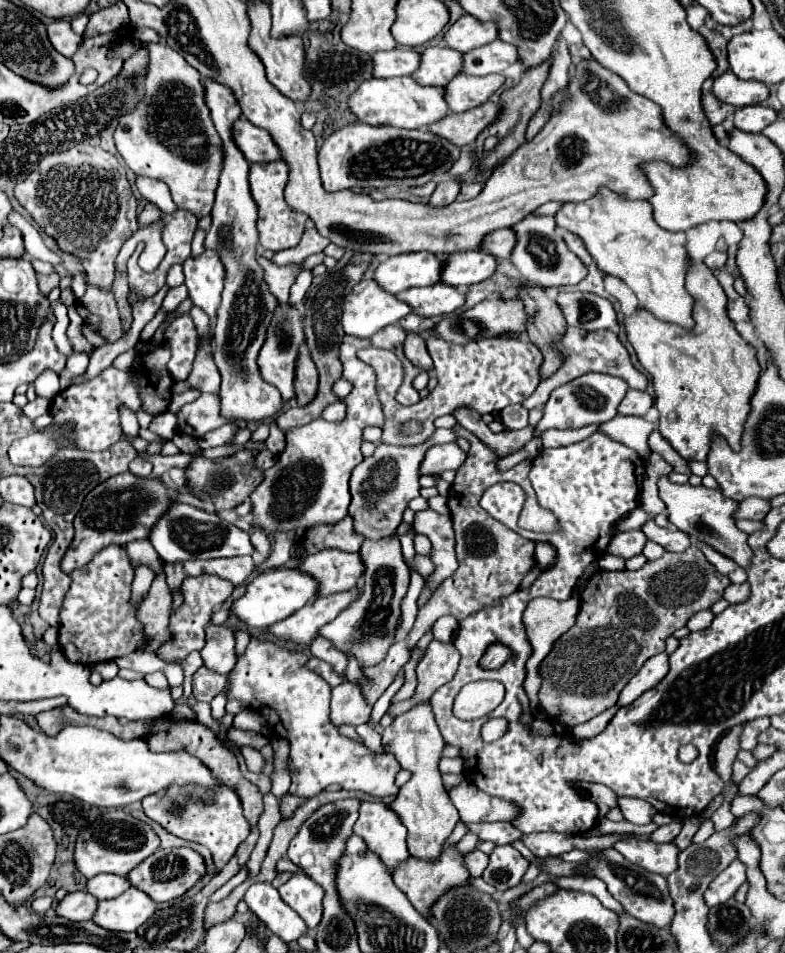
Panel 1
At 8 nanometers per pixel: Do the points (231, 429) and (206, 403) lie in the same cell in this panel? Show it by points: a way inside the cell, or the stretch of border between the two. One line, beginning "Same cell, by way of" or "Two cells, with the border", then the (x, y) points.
Two cells, with the border (197, 439), (203, 437), (207, 432), (215, 430), (215, 428), (220, 428), (221, 426), (224, 426), (225, 424), (228, 424), (232, 421)

